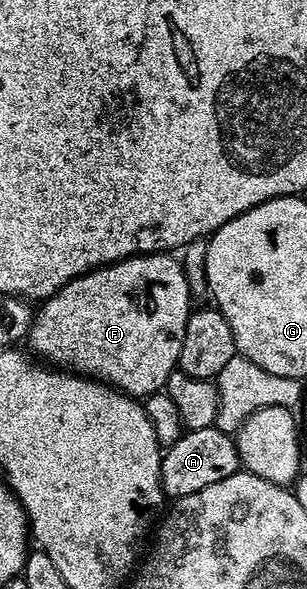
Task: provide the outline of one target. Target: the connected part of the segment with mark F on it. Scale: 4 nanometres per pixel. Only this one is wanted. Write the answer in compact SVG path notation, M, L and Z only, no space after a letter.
M151 252L130 256L126 260L117 260L114 264L106 264L102 268L93 268L91 272L78 276L72 282L68 282L60 288L56 294L52 294L47 300L41 301L40 307L34 313L34 321L30 327L28 345L30 344L31 349L29 348L29 351L35 357L43 356L50 364L58 364L54 366L65 366L75 374L89 376L92 380L101 380L102 383L110 385L111 388L117 388L119 392L125 395L145 398L156 391L165 389L166 380L177 369L180 346L184 346L184 330L192 311L190 300L192 301L192 293L188 286L188 278L184 274L181 259L177 255Z

